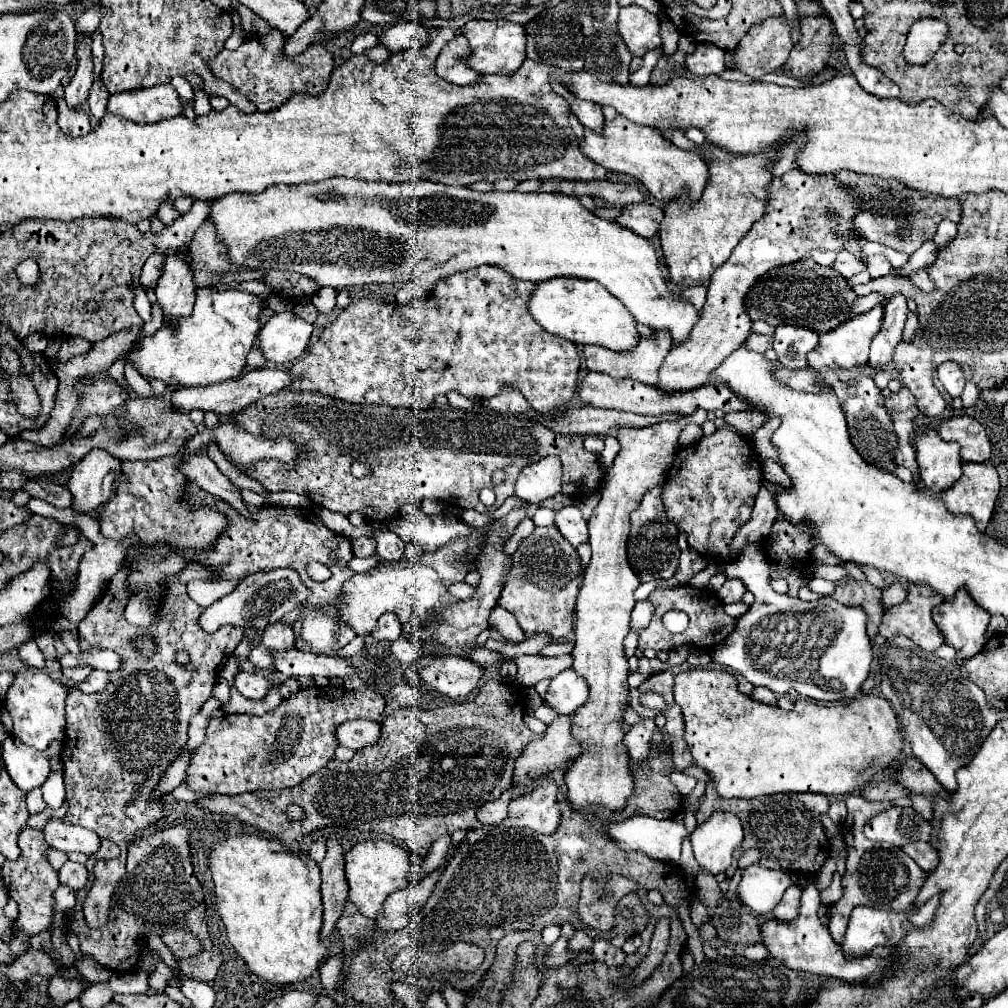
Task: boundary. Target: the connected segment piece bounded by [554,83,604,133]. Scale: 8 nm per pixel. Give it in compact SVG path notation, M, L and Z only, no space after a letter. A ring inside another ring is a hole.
M554 83L554 89L570 103L570 111L578 117L578 121L580 121L584 127L592 129L594 133L602 133L604 117L602 117L602 109L600 109L596 103L574 99L574 95L570 95L570 93L566 91L566 87L562 87L560 83Z

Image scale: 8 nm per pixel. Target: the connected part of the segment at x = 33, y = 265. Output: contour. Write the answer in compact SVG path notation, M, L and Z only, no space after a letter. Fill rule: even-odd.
M26 259L16 267L16 277L22 285L36 285L40 281L40 269L34 259Z

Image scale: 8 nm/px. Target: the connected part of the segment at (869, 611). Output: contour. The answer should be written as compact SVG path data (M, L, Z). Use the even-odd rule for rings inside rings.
M846 579L846 581L838 583L832 597L836 601L840 601L842 605L862 607L866 611L866 615L868 615L868 637L874 639L878 635L878 625L880 625L882 615L884 615L882 591L878 587L874 587L868 581Z

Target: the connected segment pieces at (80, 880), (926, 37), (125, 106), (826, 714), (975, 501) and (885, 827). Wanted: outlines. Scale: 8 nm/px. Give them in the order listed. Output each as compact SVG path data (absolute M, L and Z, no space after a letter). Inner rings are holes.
M66 861L62 865L62 869L58 871L58 877L60 877L60 885L66 885L74 891L80 891L84 885L86 885L86 879L88 879L88 871L84 865L80 863L74 863L74 861Z
M918 19L911 26L903 55L912 65L926 65L948 37L948 25L940 19Z
M154 85L150 89L134 89L134 91L110 95L108 111L124 119L130 119L134 123L154 123L154 121L182 115L182 101L180 101L178 91L172 85Z
M690 669L686 673L678 673L676 675L676 683L674 683L674 699L676 703L682 707L684 713L684 721L686 721L686 741L690 745L694 763L704 767L706 773L710 775L710 779L716 785L716 791L720 793L720 797L730 799L730 797L740 797L740 799L754 799L760 795L774 795L774 793L802 793L802 791L810 791L810 793L824 793L824 795L846 795L846 793L854 793L856 789L868 785L876 773L888 769L902 753L904 749L904 737L898 729L898 719L894 709L890 707L890 703L882 697L876 695L858 695L856 701L852 701L850 705L816 705L814 701L798 701L798 705L792 711L782 711L776 705L764 705L754 701L748 695L742 695L738 691L736 679L726 673L726 671L714 671L714 669Z
M962 463L962 477L940 493L946 509L952 515L970 515L978 531L984 531L1000 491L1000 479L988 463Z
M892 807L876 817L872 817L864 833L872 841L888 841L892 845L906 845L908 841L930 841L932 827L910 807Z

